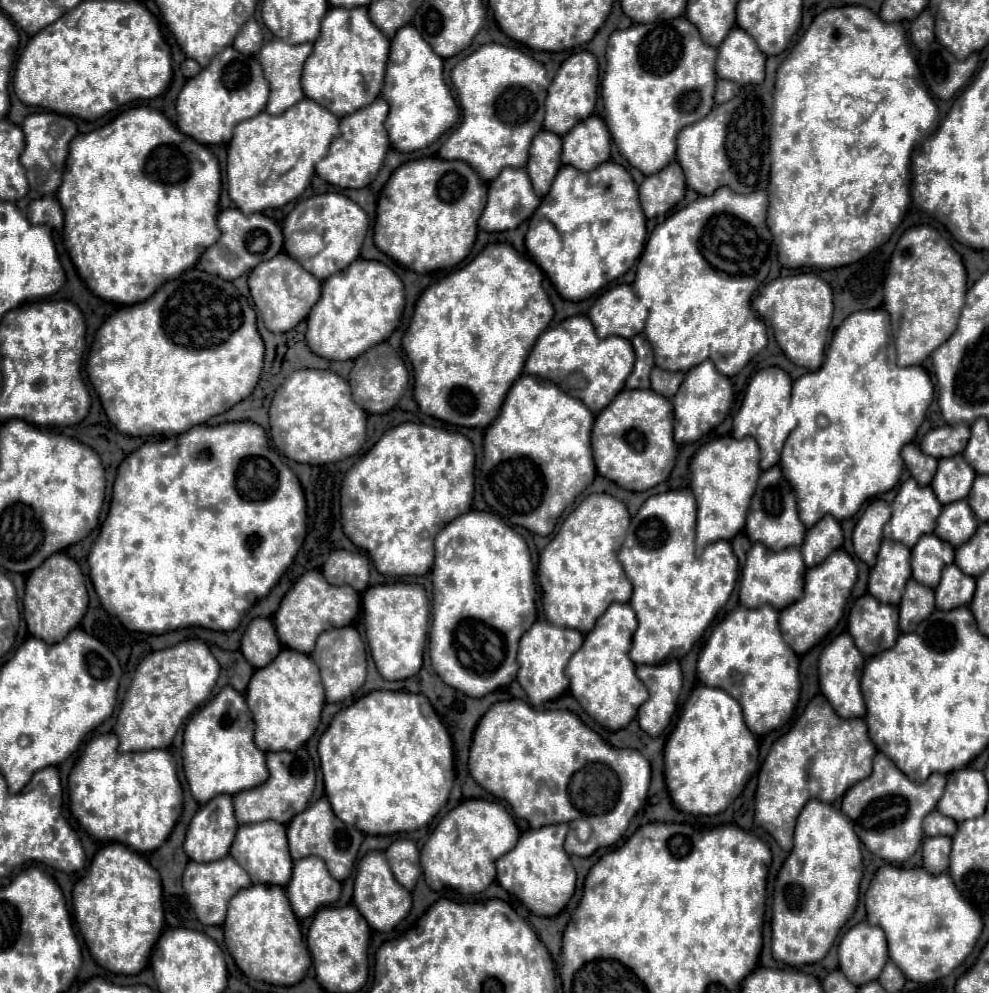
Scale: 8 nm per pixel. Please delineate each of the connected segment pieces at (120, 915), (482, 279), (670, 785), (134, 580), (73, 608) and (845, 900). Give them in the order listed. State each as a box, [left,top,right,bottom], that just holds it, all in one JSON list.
[[73,844,165,976],[403,244,553,428],[664,686,759,816],[89,422,305,634],[23,552,89,644],[773,800,863,966]]

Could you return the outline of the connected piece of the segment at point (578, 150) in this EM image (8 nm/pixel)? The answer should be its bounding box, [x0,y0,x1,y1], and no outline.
[563,116,611,172]

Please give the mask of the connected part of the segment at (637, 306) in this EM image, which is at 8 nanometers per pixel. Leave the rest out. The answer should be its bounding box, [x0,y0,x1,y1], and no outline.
[589,284,647,338]

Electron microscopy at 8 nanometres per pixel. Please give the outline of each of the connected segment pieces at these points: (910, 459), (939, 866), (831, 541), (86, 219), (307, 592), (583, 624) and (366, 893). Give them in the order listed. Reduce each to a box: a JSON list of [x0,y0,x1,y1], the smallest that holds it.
[[901,444,937,486],[923,836,951,876],[801,516,843,568],[57,106,221,306],[275,570,361,654],[537,494,633,634],[353,852,411,932]]

